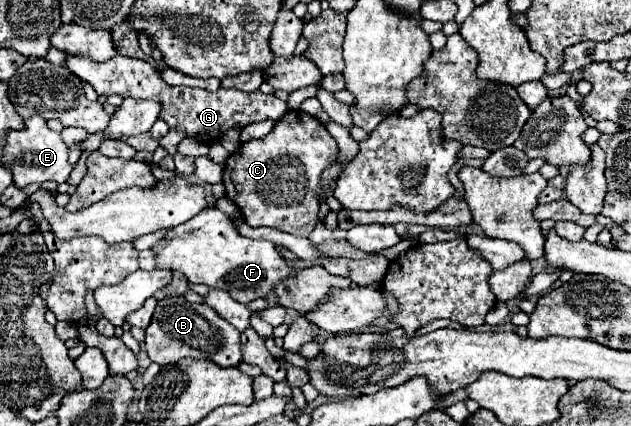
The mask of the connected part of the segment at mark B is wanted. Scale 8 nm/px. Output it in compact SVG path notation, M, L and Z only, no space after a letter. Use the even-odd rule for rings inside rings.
M168 296L156 304L150 326L146 328L146 352L152 362L164 366L184 358L210 360L222 368L240 364L240 332L228 324L208 304L192 304L182 296Z

